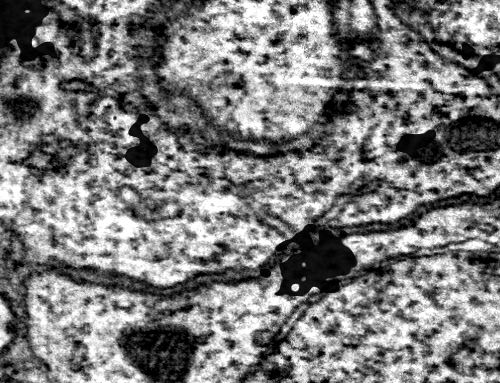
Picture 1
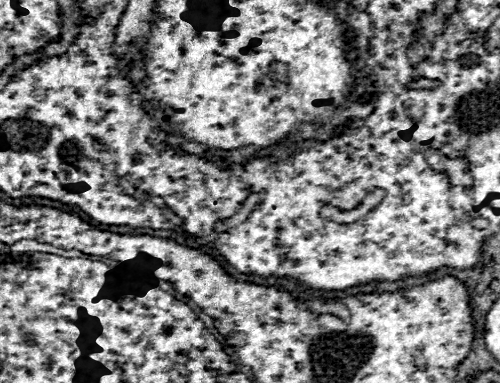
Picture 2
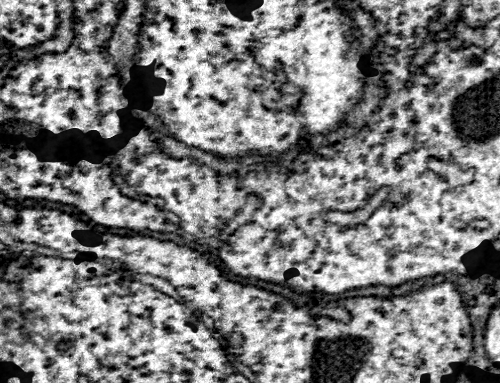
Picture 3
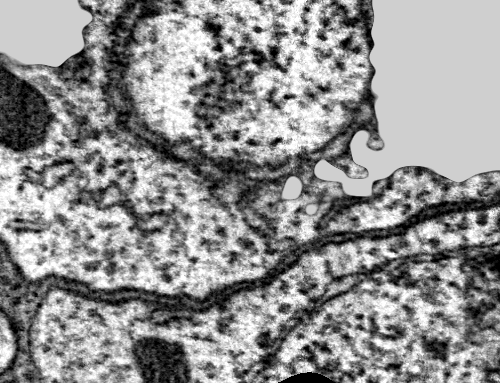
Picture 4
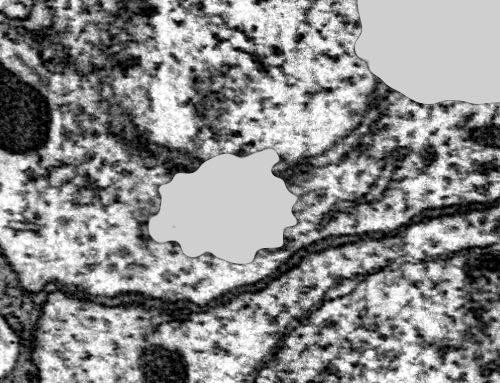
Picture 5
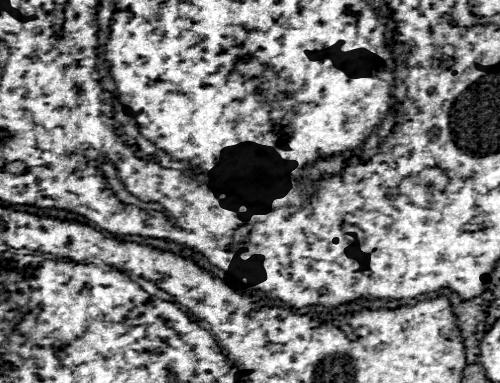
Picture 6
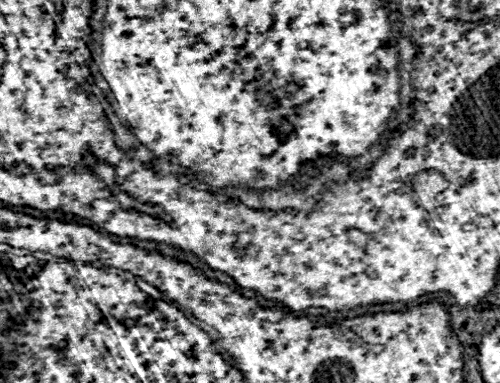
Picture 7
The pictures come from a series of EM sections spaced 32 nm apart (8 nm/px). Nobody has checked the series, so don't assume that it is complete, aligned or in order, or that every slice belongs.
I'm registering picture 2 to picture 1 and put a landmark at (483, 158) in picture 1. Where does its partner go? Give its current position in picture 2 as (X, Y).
(16, 158)

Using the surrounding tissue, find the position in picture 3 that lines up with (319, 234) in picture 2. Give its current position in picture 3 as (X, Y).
(319, 234)

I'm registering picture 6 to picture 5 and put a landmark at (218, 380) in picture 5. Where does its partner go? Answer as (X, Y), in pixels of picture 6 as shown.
(281, 380)

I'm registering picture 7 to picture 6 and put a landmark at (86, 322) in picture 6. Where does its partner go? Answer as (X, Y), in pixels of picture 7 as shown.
(86, 322)

